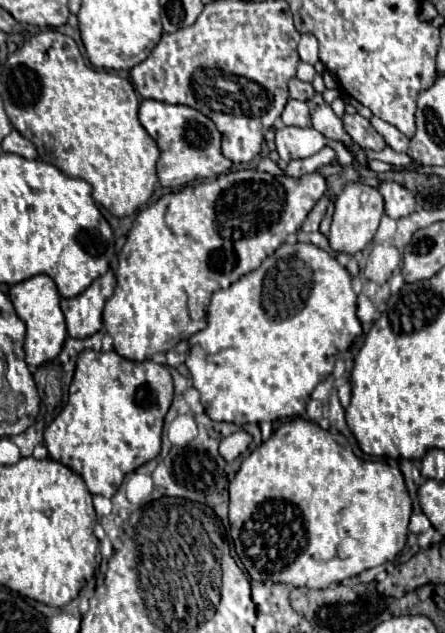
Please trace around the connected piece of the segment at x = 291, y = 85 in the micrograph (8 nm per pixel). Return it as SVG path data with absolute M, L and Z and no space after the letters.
M291 78L287 82L287 88L289 88L289 98L297 98L297 100L307 100L313 96L313 86L307 84L307 82L299 82L297 78Z

